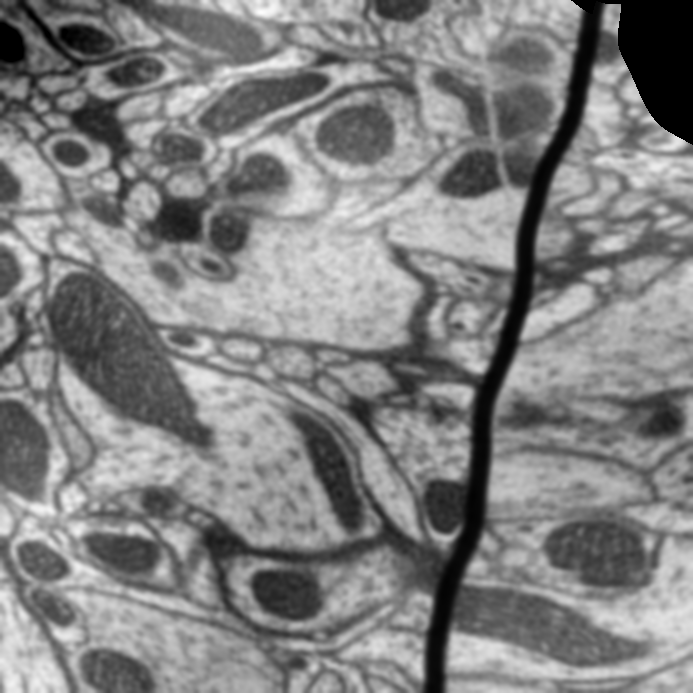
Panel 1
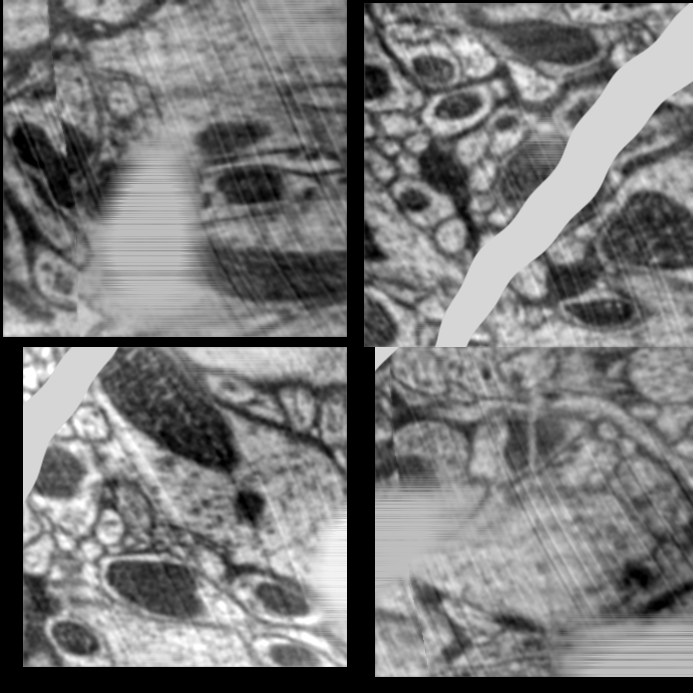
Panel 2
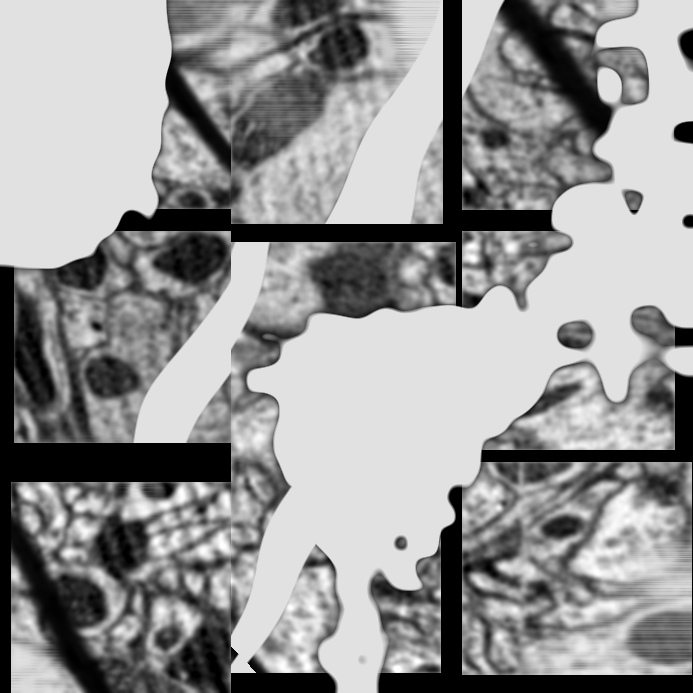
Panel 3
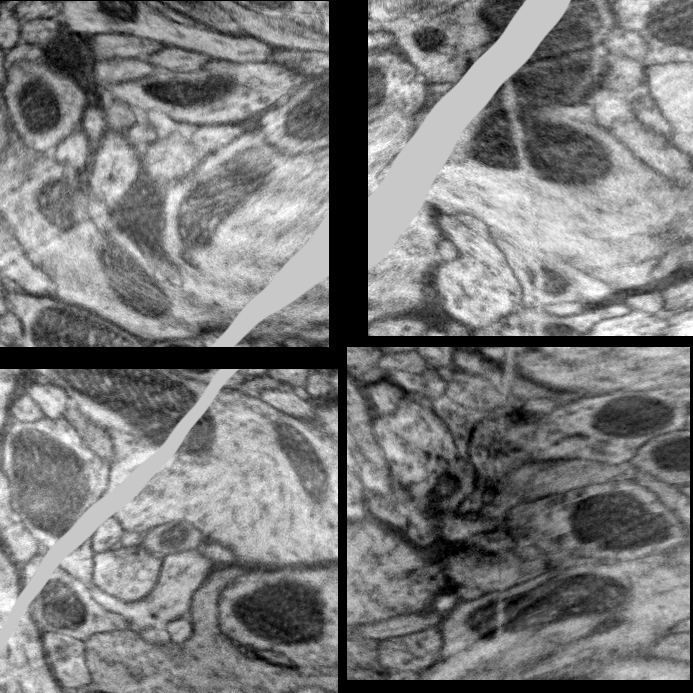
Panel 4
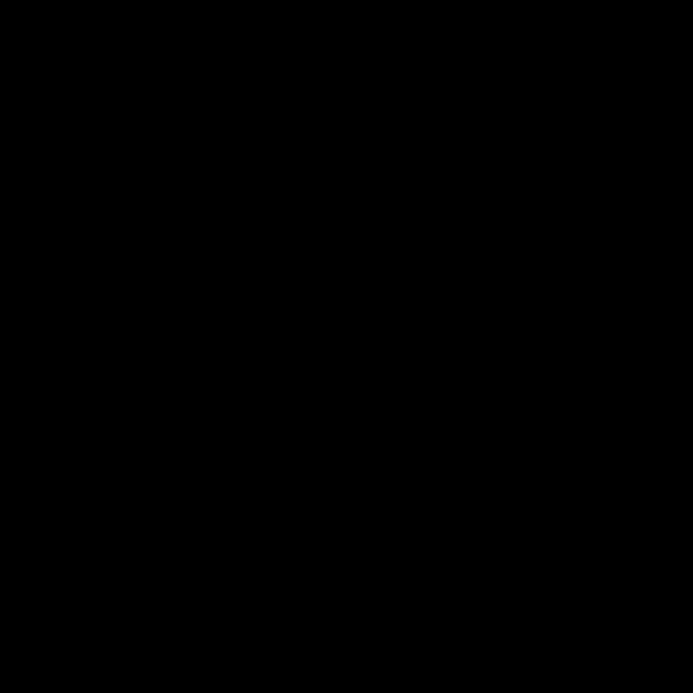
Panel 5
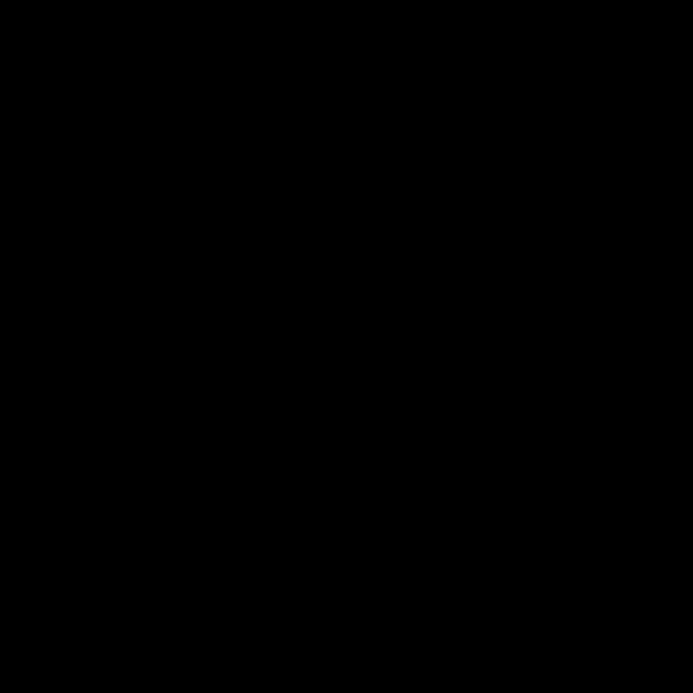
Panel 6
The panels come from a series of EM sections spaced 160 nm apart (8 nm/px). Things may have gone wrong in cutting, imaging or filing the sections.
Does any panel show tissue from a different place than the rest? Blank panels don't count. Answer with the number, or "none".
none

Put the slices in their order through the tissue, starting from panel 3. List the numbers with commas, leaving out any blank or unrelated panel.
3, 4, 1, 2

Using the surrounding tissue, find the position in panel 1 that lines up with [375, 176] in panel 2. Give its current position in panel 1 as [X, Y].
[25, 142]

